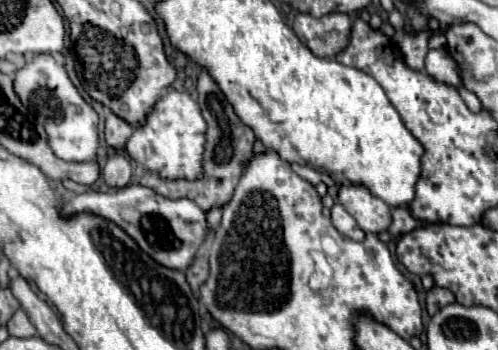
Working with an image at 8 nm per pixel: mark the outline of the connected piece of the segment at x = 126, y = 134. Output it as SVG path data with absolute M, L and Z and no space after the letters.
M108 114L108 118L106 118L106 144L110 148L114 148L116 152L122 152L126 140L132 136L132 132L134 132L134 126L126 124L124 120L120 120L114 114Z

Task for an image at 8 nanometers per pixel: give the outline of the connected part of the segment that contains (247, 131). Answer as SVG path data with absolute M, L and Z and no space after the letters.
M204 68L198 76L198 104L202 108L202 116L208 124L206 130L206 152L204 152L204 178L196 180L196 182L188 182L188 180L162 180L158 174L154 172L144 172L140 184L152 188L154 192L168 196L168 198L192 198L202 210L210 210L212 206L224 206L232 194L234 188L240 180L240 174L246 166L246 162L252 158L252 144L256 140L252 128L248 128L234 112L232 104L226 100L226 96L222 94L220 86L214 82L214 78L208 74L208 70Z

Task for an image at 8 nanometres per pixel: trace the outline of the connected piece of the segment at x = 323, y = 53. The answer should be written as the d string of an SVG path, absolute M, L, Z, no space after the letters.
M332 12L320 20L308 14L298 14L294 20L294 32L316 56L334 58L348 46L350 24L352 18L340 12Z

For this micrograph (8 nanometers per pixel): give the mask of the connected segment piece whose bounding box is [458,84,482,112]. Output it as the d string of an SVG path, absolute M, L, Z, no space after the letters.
M458 84L458 92L460 92L460 98L466 102L466 106L468 106L472 112L478 112L478 110L482 108L478 96L476 96L474 92L470 92L470 90L466 90L462 84Z

